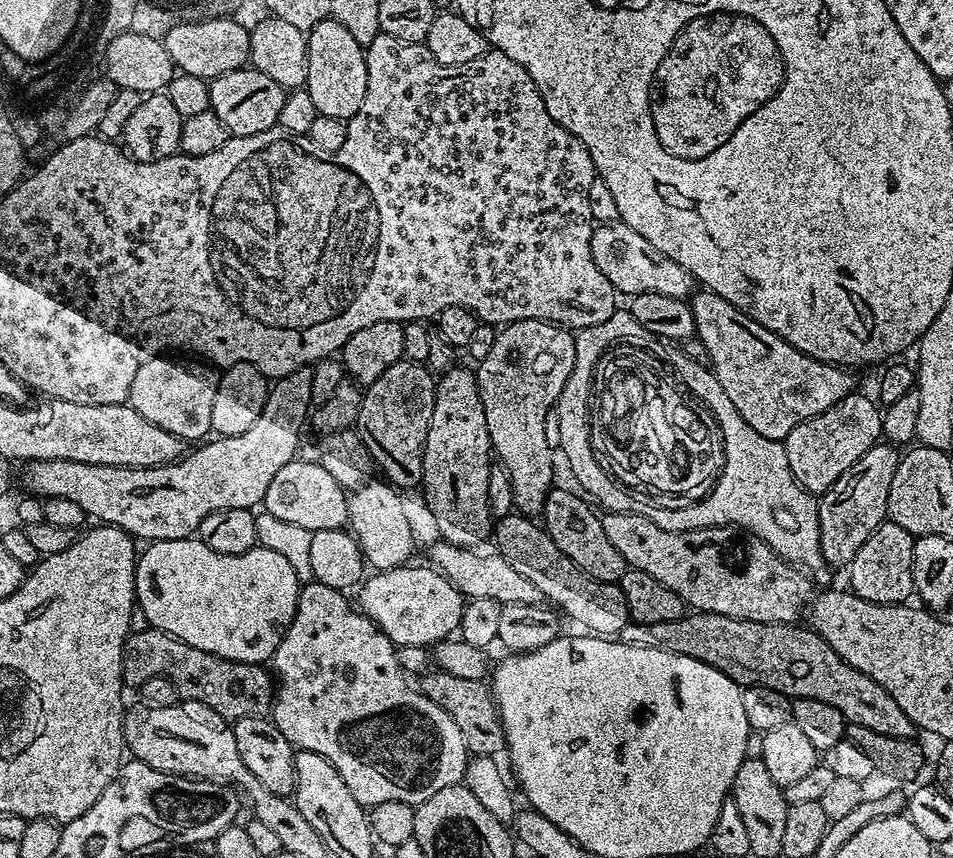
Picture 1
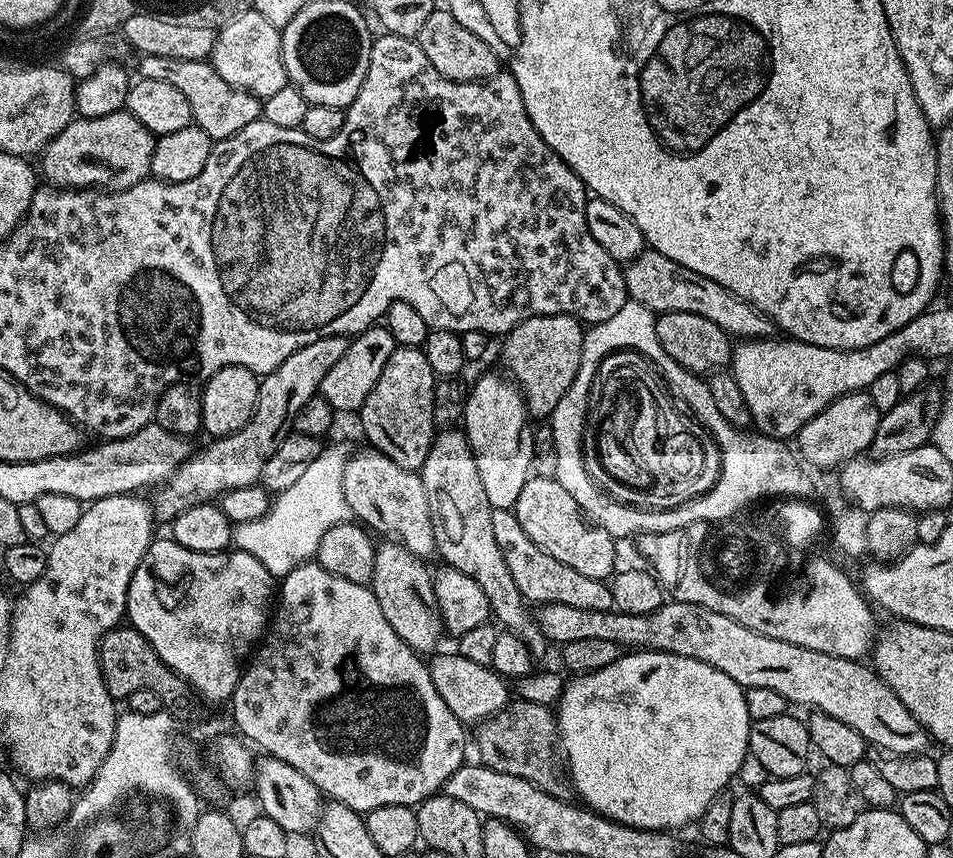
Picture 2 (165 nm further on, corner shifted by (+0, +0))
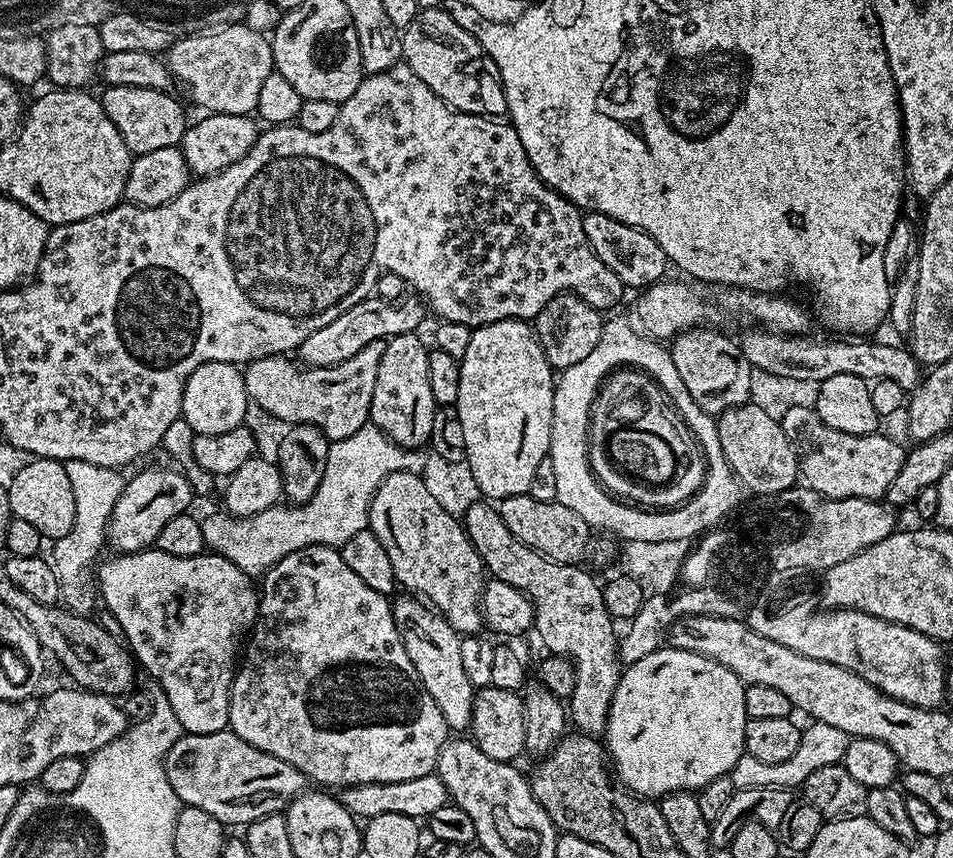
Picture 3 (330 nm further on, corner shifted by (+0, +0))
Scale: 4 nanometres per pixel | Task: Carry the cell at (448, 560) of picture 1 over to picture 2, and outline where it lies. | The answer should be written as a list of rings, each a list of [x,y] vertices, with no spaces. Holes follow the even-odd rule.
[[[673,599],[666,602],[658,610],[650,614],[626,614],[615,610],[578,610],[565,604],[541,604],[534,612],[536,622],[545,641],[563,646],[566,642],[599,638],[606,642],[618,642],[626,650],[647,650],[649,652],[669,652],[686,658],[694,658],[698,662],[706,662],[722,674],[734,678],[743,689],[754,686],[767,686],[769,690],[778,690],[789,705],[801,704],[807,710],[815,710],[831,718],[838,718],[867,741],[869,745],[877,744],[888,754],[897,756],[915,756],[929,751],[930,737],[928,731],[920,725],[918,718],[902,706],[902,698],[886,686],[886,682],[877,674],[876,669],[867,663],[841,656],[831,656],[818,650],[810,650],[806,646],[798,646],[790,642],[782,642],[779,638],[770,638],[766,634],[758,634],[742,622],[730,618],[726,614],[718,614],[718,610],[710,610],[706,606],[698,606],[690,602]]]

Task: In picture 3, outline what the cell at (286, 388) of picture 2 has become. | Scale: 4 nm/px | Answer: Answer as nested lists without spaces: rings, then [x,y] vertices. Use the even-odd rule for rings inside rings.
[[[373,294],[368,299],[358,302],[358,306],[346,310],[346,314],[338,314],[338,318],[330,322],[330,326],[322,326],[322,330],[314,330],[314,334],[310,334],[310,338],[306,338],[306,342],[300,344],[299,359],[305,365],[314,368],[334,366],[338,362],[346,362],[346,358],[354,358],[354,354],[358,354],[362,346],[370,346],[370,342],[387,341],[398,334],[416,332],[419,324],[424,320],[425,305],[419,299],[403,300],[399,302],[382,300]]]

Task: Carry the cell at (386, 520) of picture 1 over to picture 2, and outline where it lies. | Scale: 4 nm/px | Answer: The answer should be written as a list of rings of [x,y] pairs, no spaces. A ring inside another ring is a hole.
[[[395,542],[381,543],[376,549],[374,578],[370,587],[374,598],[378,598],[378,606],[382,606],[386,622],[394,626],[394,634],[398,634],[398,638],[402,638],[402,642],[418,654],[432,654],[440,648],[440,639],[446,636],[446,629],[434,594],[433,573],[428,572],[424,564],[427,563],[421,557],[410,554],[406,546]]]

